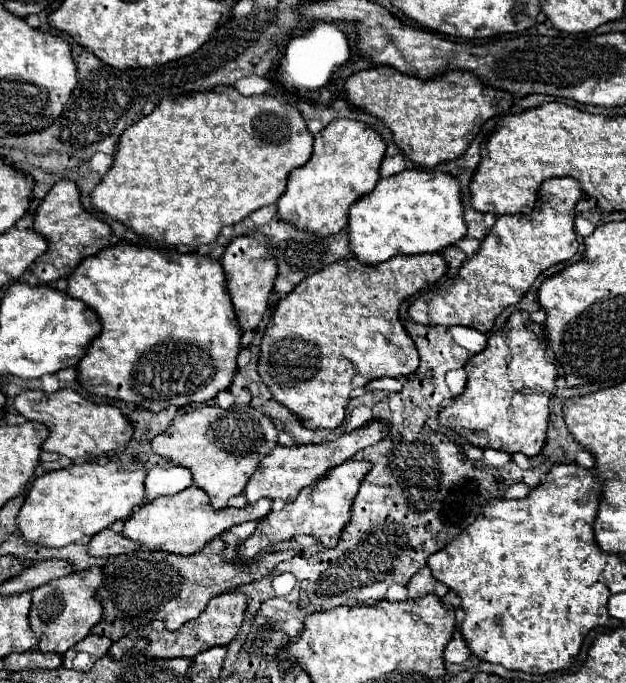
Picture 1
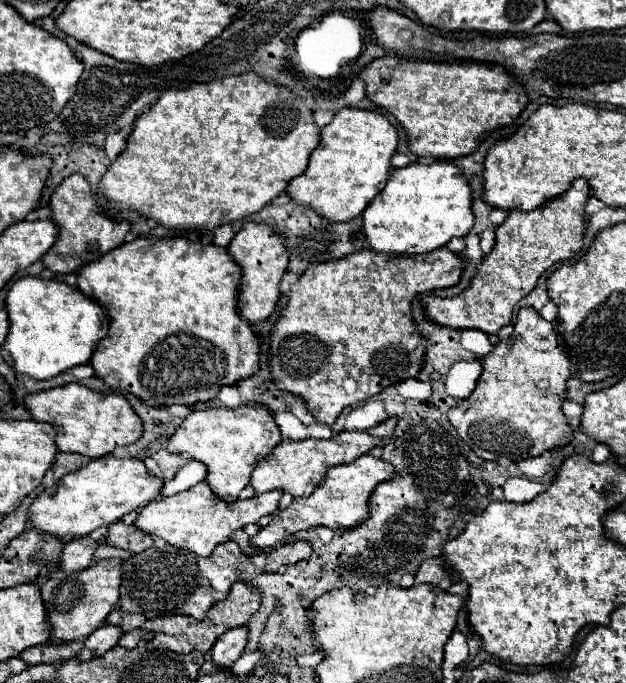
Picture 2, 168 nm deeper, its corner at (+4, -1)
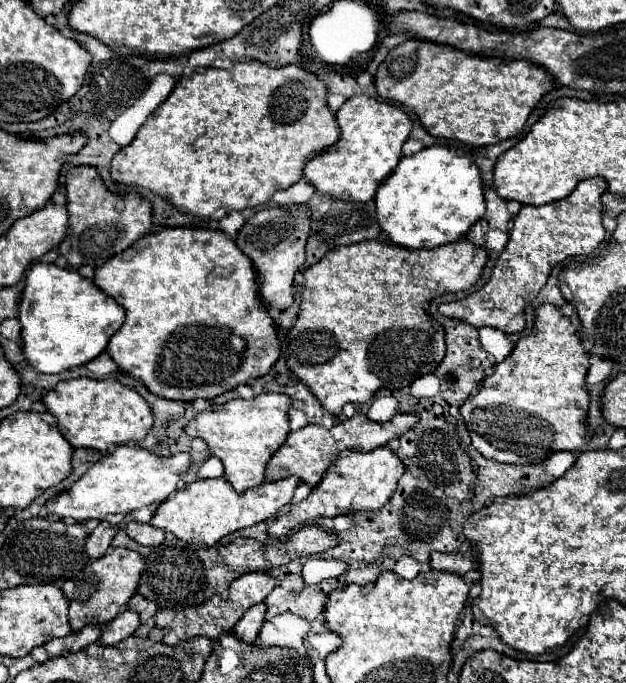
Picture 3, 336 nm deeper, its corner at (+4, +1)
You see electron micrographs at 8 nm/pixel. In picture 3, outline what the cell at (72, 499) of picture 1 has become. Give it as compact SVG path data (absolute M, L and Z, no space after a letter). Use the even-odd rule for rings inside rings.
M120 444L112 454L104 456L78 482L74 482L70 490L58 494L54 500L48 500L46 508L50 516L68 522L84 522L88 518L104 520L108 514L132 512L154 502L164 502L178 488L178 482L184 480L190 464L192 456L188 452L178 452L164 458L144 448Z

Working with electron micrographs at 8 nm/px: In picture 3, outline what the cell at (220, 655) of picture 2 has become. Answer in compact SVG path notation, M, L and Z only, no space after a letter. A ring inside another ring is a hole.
M260 602L260 604L256 604L256 606L252 606L242 618L240 618L240 622L234 626L234 634L236 636L240 636L244 642L254 642L256 638L258 638L258 632L260 632L260 628L262 628L262 624L264 624L264 618L266 616L266 604L264 602Z

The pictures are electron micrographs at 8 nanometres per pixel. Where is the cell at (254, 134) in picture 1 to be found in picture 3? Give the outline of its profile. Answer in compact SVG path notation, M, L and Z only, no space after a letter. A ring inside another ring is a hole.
M234 62L234 66L228 68L228 70L208 68L202 74L196 72L192 76L181 76L180 80L176 82L172 94L142 124L136 138L128 146L120 148L118 154L114 156L112 180L120 182L124 186L142 186L146 190L152 190L158 196L162 196L164 200L168 200L170 204L174 204L178 210L196 214L200 218L210 218L210 220L220 220L222 216L226 216L232 210L240 212L244 208L260 206L260 204L268 202L274 196L276 190L286 190L292 184L296 184L304 176L302 170L304 170L306 162L312 160L314 156L318 156L320 152L324 152L326 148L334 146L334 142L338 142L340 126L336 122L336 114L326 104L326 94L328 94L326 82L320 80L316 74L302 70L296 64L288 64L288 66L282 66L282 68L270 68L268 64L262 64L262 62Z

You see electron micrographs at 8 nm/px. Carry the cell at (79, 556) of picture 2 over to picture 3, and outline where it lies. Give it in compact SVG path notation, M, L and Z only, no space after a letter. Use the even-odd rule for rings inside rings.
M106 520L100 522L100 526L96 530L92 530L92 534L86 540L86 552L88 552L88 556L90 558L104 556L108 552L108 548L110 548L112 538L116 536L116 532L118 532L118 526L108 524Z

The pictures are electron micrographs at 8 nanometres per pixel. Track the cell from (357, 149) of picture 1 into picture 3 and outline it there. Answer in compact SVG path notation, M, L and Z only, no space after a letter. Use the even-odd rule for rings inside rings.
M352 96L336 112L336 118L340 124L340 140L306 164L304 178L310 180L320 194L346 202L368 202L398 166L402 144L412 132L412 122L402 108L370 96Z

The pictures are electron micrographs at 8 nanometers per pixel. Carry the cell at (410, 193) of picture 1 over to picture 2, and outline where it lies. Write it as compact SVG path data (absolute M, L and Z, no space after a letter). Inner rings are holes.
M414 162L400 170L390 170L386 188L370 202L362 214L362 228L370 250L388 256L424 254L448 244L454 236L466 236L474 226L472 196L462 170L450 162Z

